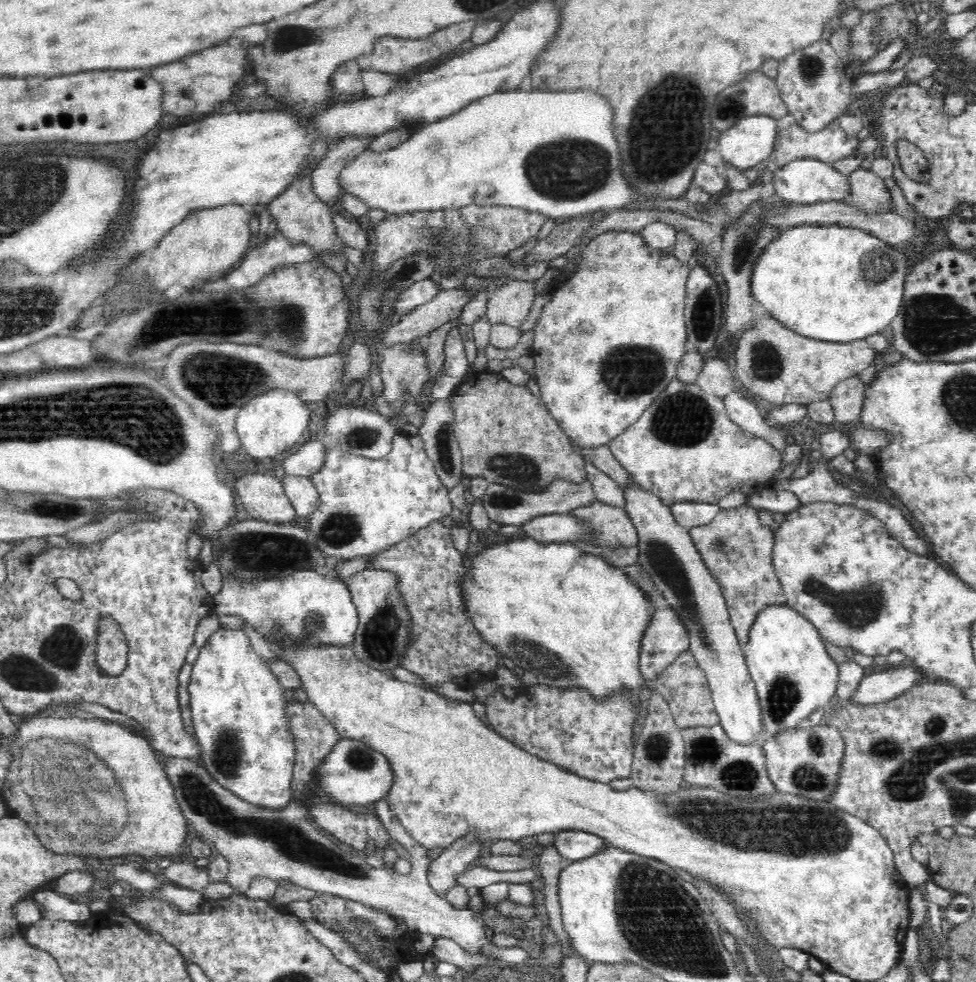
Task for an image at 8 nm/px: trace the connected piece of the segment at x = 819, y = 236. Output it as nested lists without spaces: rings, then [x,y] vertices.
[[[806,224],[795,226],[778,235],[778,238],[770,243],[761,256],[758,257],[756,266],[754,267],[753,279],[751,280],[751,292],[753,293],[753,298],[758,300],[767,310],[768,316],[774,317],[778,322],[781,322],[784,326],[787,326],[799,335],[825,340],[830,343],[852,343],[860,339],[866,340],[867,336],[881,333],[892,322],[892,319],[898,312],[900,312],[904,298],[905,278],[909,266],[906,261],[906,257],[904,257],[900,249],[880,240],[877,236],[872,236],[872,234],[866,232],[864,229],[840,225]]]

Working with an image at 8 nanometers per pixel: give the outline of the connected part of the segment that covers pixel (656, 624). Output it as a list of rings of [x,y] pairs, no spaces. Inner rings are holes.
[[[666,607],[655,608],[641,641],[639,663],[642,677],[656,679],[689,648],[690,637],[681,614]]]

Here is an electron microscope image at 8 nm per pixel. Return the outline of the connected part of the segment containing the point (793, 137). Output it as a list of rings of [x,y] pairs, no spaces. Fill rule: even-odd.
[[[834,120],[832,124],[828,124],[822,131],[814,133],[806,131],[800,124],[795,123],[787,129],[780,130],[771,157],[774,159],[774,162],[776,162],[776,165],[778,165],[778,168],[784,167],[794,160],[806,158],[816,159],[826,164],[832,164],[838,160],[854,155],[860,142],[858,137],[846,135],[844,130],[840,128],[837,120]]]

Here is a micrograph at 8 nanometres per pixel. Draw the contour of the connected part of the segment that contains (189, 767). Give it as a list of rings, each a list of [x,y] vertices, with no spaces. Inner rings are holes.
[[[181,757],[161,758],[166,762],[163,770],[166,771],[167,778],[170,779],[174,794],[183,815],[191,824],[192,829],[204,841],[210,843],[214,848],[215,854],[220,854],[229,862],[229,871],[226,876],[226,882],[230,887],[234,887],[240,895],[245,895],[250,887],[251,880],[256,877],[272,878],[272,880],[287,880],[294,884],[309,888],[310,891],[318,890],[318,893],[328,892],[328,895],[334,894],[338,898],[350,898],[354,902],[369,906],[370,908],[380,908],[386,910],[393,916],[404,918],[408,928],[420,930],[420,933],[433,934],[436,937],[450,938],[460,945],[470,954],[482,953],[482,948],[492,942],[493,930],[490,929],[482,919],[481,913],[472,911],[469,908],[454,908],[444,897],[440,897],[429,885],[427,879],[427,870],[429,862],[434,858],[429,858],[429,851],[419,842],[416,842],[402,826],[397,816],[390,810],[385,799],[377,800],[375,804],[376,814],[382,821],[388,833],[392,835],[393,840],[401,845],[405,856],[411,862],[411,871],[407,874],[400,874],[395,870],[384,870],[383,868],[373,868],[367,865],[364,858],[358,858],[358,855],[352,856],[344,852],[340,846],[330,842],[323,831],[319,831],[314,820],[309,816],[308,807],[302,802],[292,798],[290,804],[281,810],[274,810],[264,807],[256,807],[252,803],[246,802],[224,788],[214,777],[200,764],[198,760],[182,759]]]

